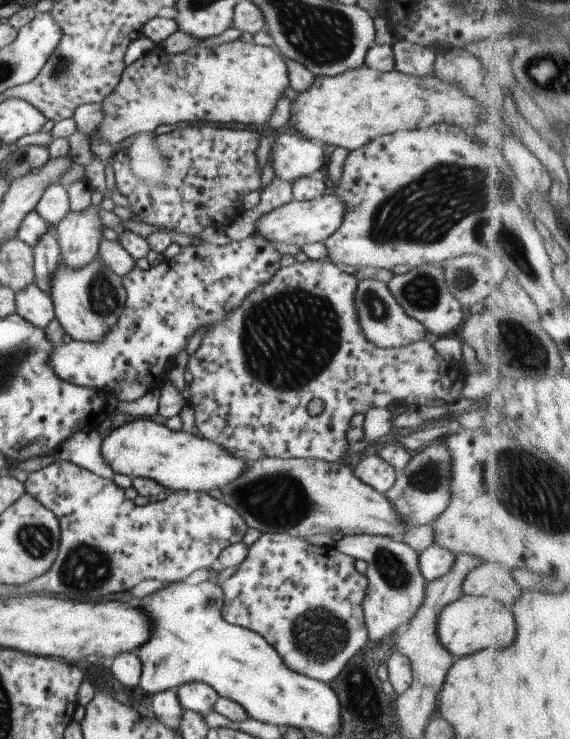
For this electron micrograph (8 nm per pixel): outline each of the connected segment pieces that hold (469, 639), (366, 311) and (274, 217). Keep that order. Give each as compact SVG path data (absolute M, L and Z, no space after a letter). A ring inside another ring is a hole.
M463 594L440 612L436 638L453 658L460 659L480 650L512 646L518 638L518 624L515 612L498 598Z
M376 278L363 279L358 282L356 292L354 292L354 306L356 306L356 314L358 314L360 332L366 336L368 342L375 346L399 348L419 342L425 337L430 339L424 326L407 316L400 304L397 304L396 298L388 290L388 284L380 282Z
M327 191L324 195L310 201L292 199L288 204L264 214L256 220L254 234L262 234L272 243L288 244L288 246L303 246L316 242L324 243L337 229L340 228L348 204L336 196L335 191Z

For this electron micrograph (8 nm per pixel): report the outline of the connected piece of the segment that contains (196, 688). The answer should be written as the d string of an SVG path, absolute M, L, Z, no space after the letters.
M191 682L176 689L180 704L185 710L207 715L213 710L219 694L206 683Z

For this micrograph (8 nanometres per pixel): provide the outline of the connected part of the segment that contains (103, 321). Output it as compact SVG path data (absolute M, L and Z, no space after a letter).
M95 256L84 268L64 268L64 264L60 264L50 289L55 318L73 341L102 342L123 312L125 290L122 278L114 274L100 256Z

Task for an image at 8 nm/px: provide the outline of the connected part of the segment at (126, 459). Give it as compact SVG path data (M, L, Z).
M148 418L118 422L101 442L102 458L114 473L132 479L147 477L164 488L176 491L224 490L232 480L248 470L246 460L232 456L232 452L222 444L206 440L201 435L194 436L191 432L170 430L168 426Z

